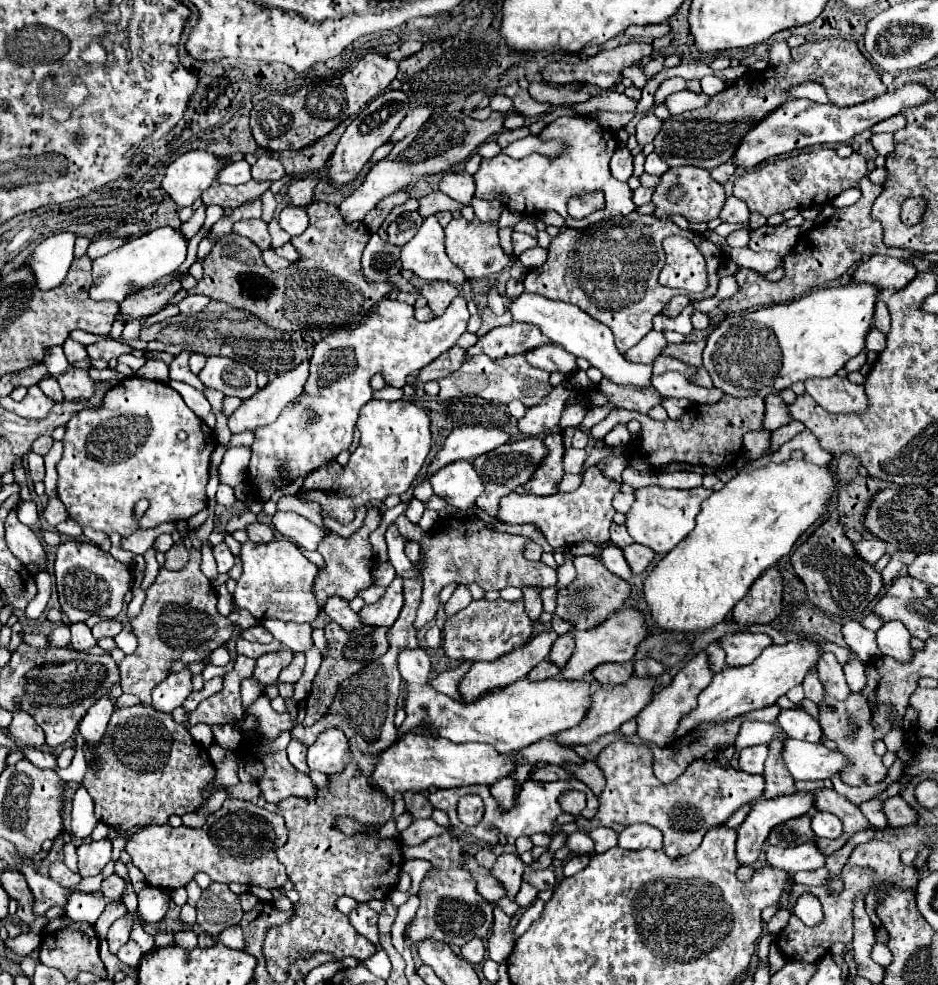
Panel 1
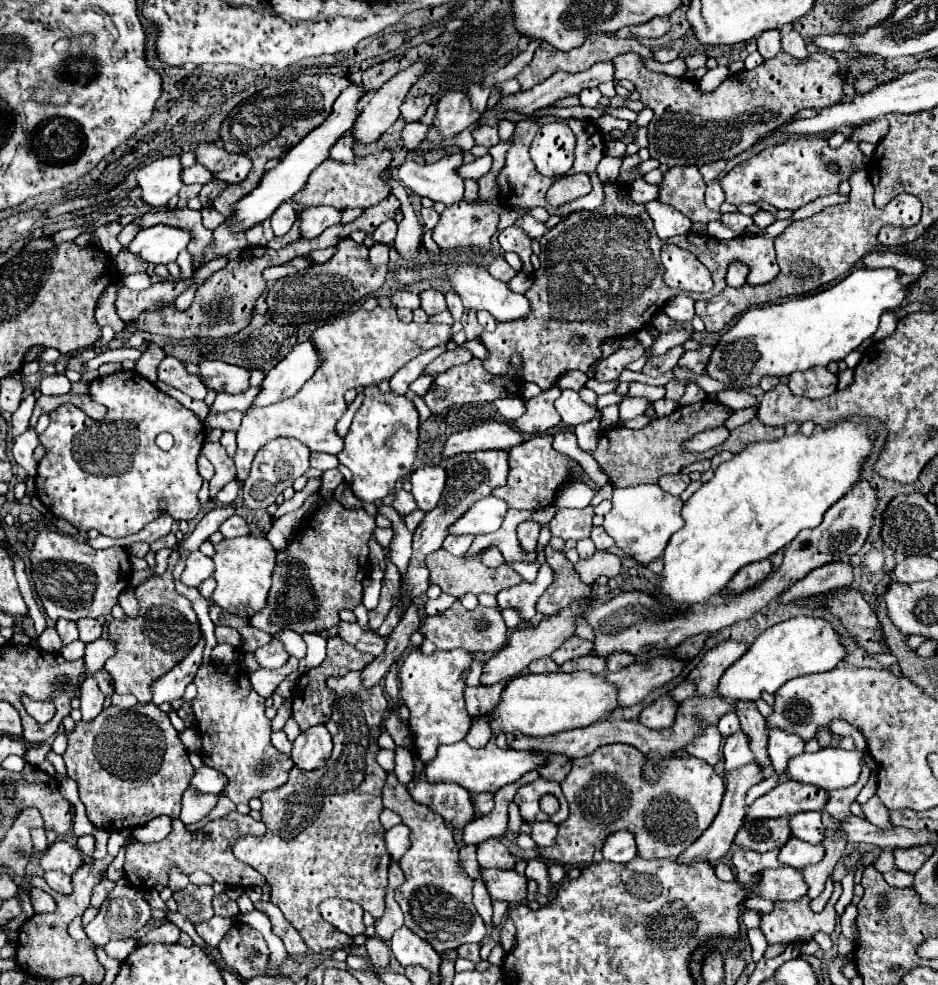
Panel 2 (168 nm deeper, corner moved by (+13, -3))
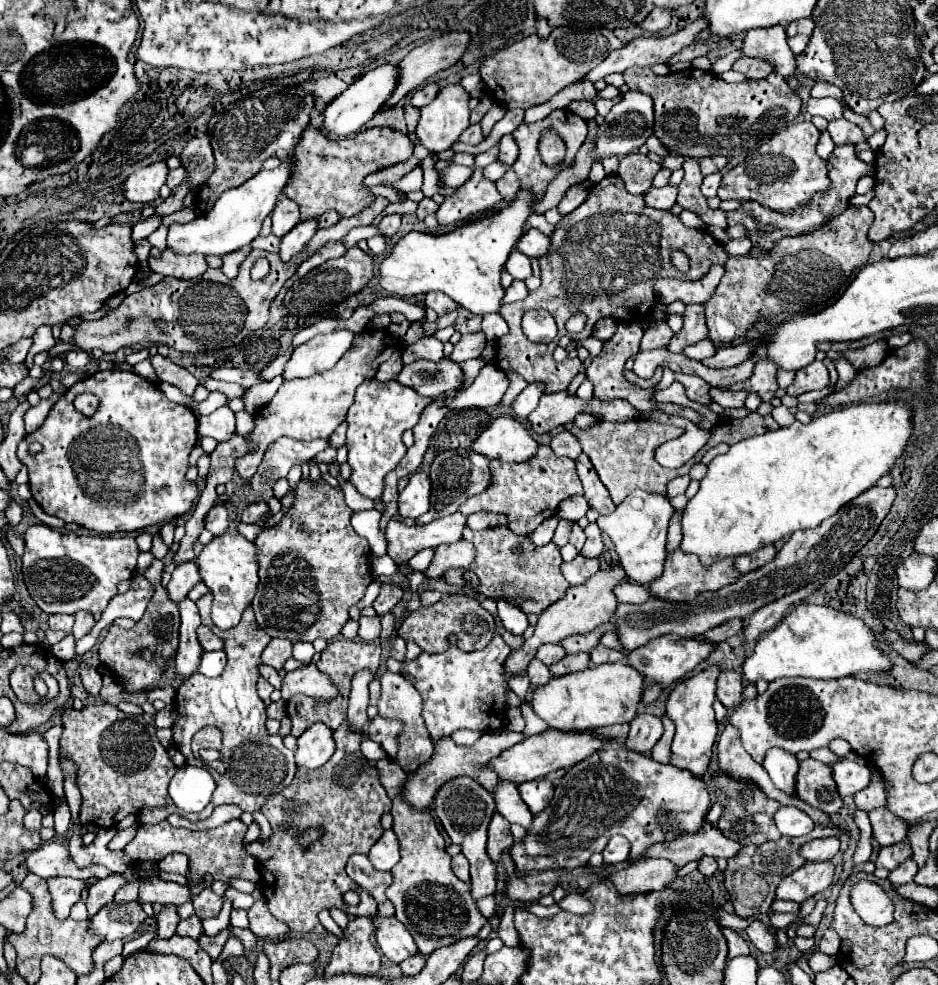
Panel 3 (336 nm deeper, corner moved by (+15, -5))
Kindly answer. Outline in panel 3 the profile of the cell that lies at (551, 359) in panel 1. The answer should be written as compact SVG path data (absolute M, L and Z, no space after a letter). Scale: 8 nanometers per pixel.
M618 325L616 333L612 335L612 339L604 341L602 345L602 351L592 359L592 363L588 365L586 369L586 377L594 383L594 393L598 399L602 401L608 401L608 399L628 399L638 411L642 413L650 413L650 411L664 411L664 413L674 413L674 415L682 415L682 417L688 417L692 423L698 423L700 421L700 415L692 409L686 409L682 405L676 405L676 403L656 403L654 401L654 393L656 393L656 387L648 387L648 389L642 389L642 387L636 387L632 381L628 381L624 377L624 363L628 361L630 357L630 351L636 351L638 345L642 341L642 329L640 327L630 327L630 325Z

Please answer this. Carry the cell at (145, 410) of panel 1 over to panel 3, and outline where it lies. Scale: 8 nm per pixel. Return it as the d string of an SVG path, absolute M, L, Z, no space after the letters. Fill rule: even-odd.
M98 371L70 387L50 409L42 427L18 443L18 459L28 467L32 497L48 515L54 515L64 523L82 525L94 533L132 533L166 523L166 519L180 517L194 507L198 491L194 483L184 479L184 475L188 469L188 455L196 445L196 429L198 421L194 413L186 405L172 403L156 383L130 371ZM80 393L94 393L100 397L100 407L94 417L84 417L74 409L72 401ZM34 441L44 447L38 455L28 453L28 445ZM140 461L144 481L140 481Z

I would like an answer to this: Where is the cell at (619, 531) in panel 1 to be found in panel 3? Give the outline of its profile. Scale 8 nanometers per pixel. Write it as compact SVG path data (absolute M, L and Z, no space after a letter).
M588 523L584 533L586 533L586 543L584 543L580 555L584 555L584 557L598 557L602 553L602 549L604 549L598 525L596 523Z

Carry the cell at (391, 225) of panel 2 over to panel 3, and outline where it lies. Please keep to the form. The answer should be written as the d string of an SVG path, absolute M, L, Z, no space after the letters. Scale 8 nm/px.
M400 213L386 215L386 217L382 219L382 223L378 225L378 229L380 229L380 233L382 233L384 237L392 237L392 235L398 231L398 227L400 227L400 221L402 221L402 215L400 215Z

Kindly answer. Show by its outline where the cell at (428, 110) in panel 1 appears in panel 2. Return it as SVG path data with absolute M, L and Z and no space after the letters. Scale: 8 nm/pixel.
M424 95L424 97L416 97L416 99L406 99L400 107L400 113L402 113L402 119L406 123L414 123L414 121L420 121L428 109L428 105L432 103L432 97L430 95Z

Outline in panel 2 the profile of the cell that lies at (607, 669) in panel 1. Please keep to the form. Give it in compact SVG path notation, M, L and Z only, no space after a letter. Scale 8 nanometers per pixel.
M584 655L584 657L578 657L574 661L568 661L560 669L566 671L566 673L588 671L588 673L594 673L594 675L602 675L606 671L606 659L604 657L596 657L596 655Z

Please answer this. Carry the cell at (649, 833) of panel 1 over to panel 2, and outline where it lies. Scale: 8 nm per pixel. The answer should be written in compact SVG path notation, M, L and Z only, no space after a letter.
M614 831L610 837L606 837L602 853L608 861L628 863L636 857L636 839L630 831Z

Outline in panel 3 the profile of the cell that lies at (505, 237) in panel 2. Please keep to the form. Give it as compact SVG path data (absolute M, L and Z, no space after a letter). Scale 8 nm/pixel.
M530 229L520 237L520 241L516 243L516 249L528 257L542 257L542 255L548 255L550 243L552 239L548 235L540 233L538 229Z

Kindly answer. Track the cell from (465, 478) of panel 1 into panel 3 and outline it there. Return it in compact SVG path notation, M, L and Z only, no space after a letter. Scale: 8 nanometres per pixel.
M418 471L410 477L404 491L398 497L398 515L418 519L430 507L430 479L426 473Z

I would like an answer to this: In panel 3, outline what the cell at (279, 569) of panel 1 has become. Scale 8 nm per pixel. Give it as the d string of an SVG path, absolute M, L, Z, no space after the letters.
M224 533L214 537L208 545L204 545L202 553L196 557L196 565L202 581L214 593L212 603L212 621L218 629L228 631L240 623L240 617L248 603L252 603L258 585L258 561L254 543L246 541L240 533Z

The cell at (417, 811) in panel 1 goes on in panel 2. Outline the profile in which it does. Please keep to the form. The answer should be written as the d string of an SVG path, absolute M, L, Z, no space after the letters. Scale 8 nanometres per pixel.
M388 773L386 785L382 789L384 807L398 813L402 823L410 827L410 849L400 859L406 881L396 889L394 899L404 911L406 927L418 937L426 939L438 953L452 951L464 943L482 943L486 937L486 925L478 917L472 905L474 881L462 873L458 859L458 845L452 837L452 829L442 821L442 817L424 805L418 805L406 785L402 785L394 773Z

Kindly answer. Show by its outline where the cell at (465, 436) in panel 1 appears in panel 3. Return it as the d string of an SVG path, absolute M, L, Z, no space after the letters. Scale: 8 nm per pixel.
M498 417L492 425L474 441L472 449L488 459L502 459L512 463L522 463L532 459L538 451L536 439L530 431L514 417Z

